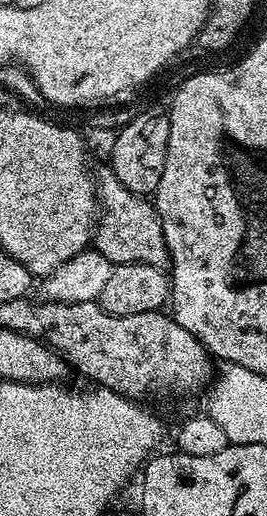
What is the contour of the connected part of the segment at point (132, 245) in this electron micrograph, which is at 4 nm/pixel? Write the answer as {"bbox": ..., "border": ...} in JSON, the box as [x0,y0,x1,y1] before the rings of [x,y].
{"bbox":[91,165,169,268],"border":[[[105,165],[101,171],[101,179],[96,184],[95,190],[99,200],[99,218],[95,223],[95,230],[91,240],[92,246],[103,255],[110,263],[146,263],[152,267],[164,268],[169,262],[169,250],[163,237],[161,218],[157,216],[156,206],[146,196],[131,193],[115,177],[112,166]]]}

